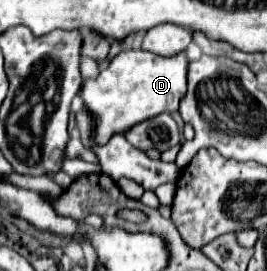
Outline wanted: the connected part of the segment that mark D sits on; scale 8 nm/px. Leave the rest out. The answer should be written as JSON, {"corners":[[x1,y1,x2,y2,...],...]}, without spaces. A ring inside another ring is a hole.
{"corners":[[143,49,121,51,111,59,97,77,87,79,81,87,81,99,85,109,93,115,95,145,105,145,115,133,127,133,139,121,147,121,161,113,175,113,179,101,187,89,187,57,179,53,175,57,159,57]]}

